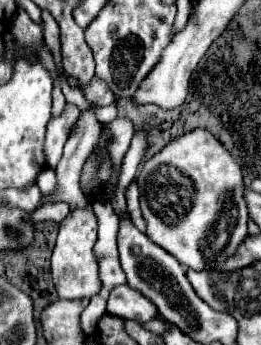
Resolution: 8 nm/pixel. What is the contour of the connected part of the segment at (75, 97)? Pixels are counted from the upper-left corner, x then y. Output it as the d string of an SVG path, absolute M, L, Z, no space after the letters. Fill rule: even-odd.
M62 80L62 92L65 96L67 102L72 102L72 104L76 104L80 110L86 110L92 108L92 106L84 100L84 96L80 94L80 90L78 92L74 92L74 90L70 90L68 86L66 86L66 82Z

